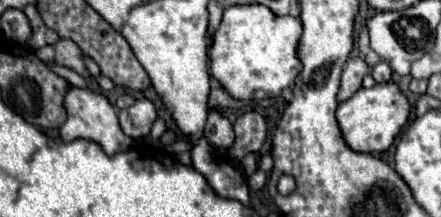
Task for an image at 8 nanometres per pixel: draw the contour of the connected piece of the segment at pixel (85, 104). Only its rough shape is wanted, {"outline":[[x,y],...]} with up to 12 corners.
{"outline":[[70,87],[62,141],[90,139],[106,155],[128,151],[102,93]]}

